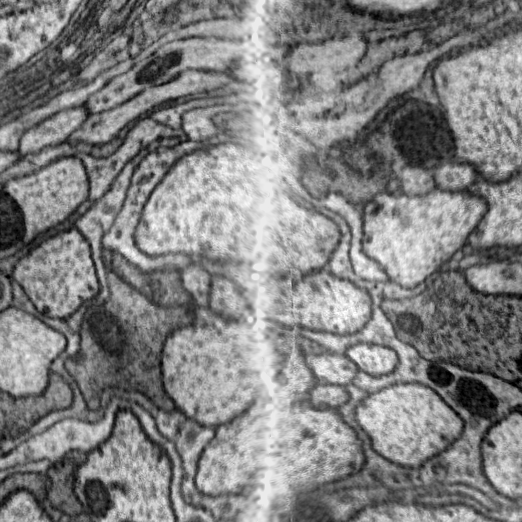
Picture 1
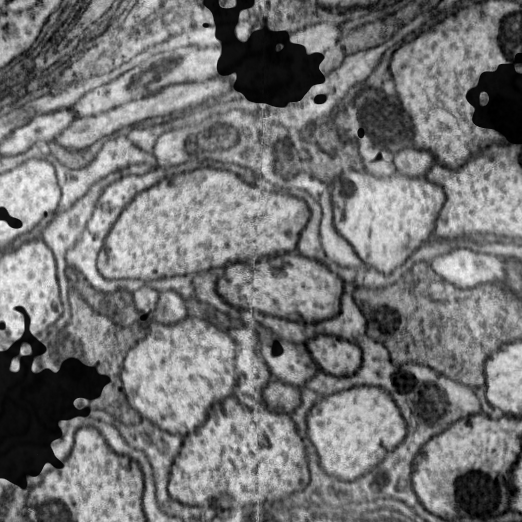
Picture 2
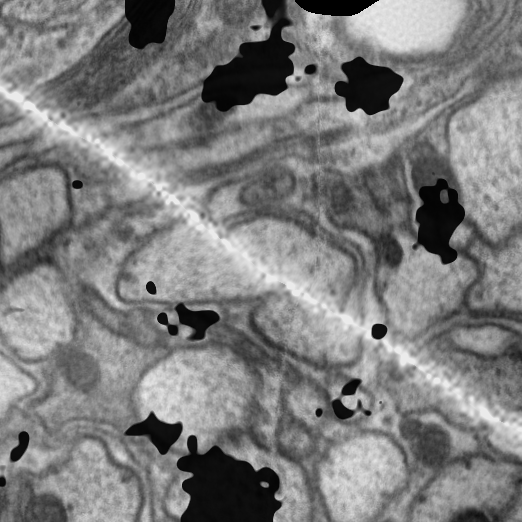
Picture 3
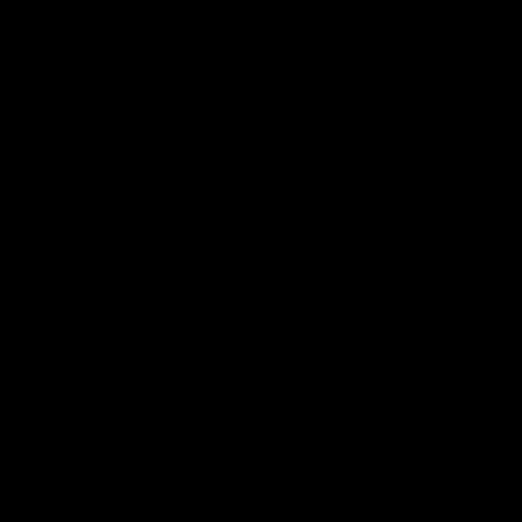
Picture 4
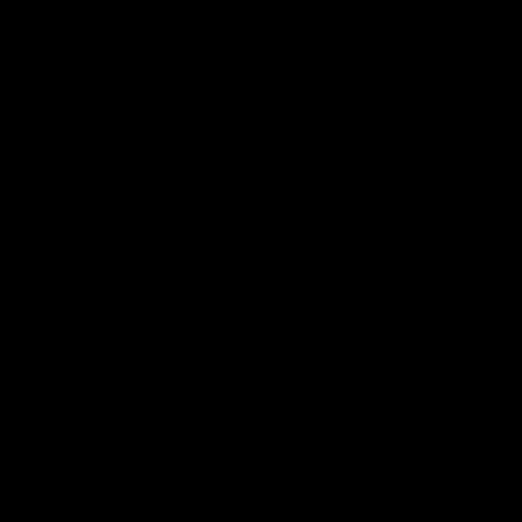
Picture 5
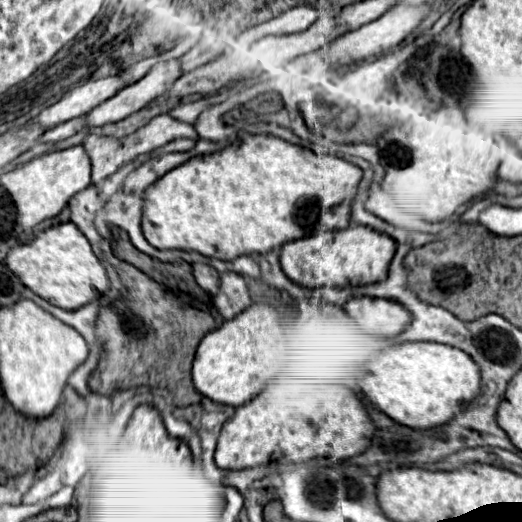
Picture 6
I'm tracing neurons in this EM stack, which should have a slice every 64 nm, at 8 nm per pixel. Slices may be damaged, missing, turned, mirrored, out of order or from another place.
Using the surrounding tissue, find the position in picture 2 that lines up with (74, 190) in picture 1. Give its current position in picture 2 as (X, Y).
(47, 197)

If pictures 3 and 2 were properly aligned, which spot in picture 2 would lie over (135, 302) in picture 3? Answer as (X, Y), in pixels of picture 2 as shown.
(112, 278)

